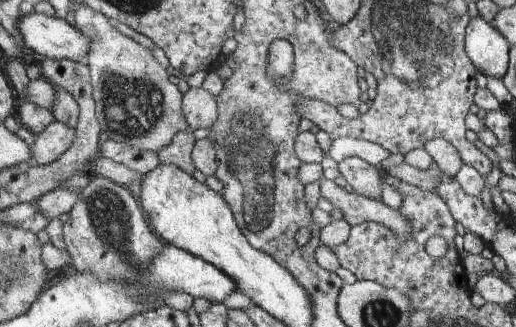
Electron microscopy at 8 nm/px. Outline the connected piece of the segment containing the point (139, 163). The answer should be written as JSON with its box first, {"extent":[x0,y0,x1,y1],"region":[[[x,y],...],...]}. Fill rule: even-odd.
{"extent":[101,139,159,175],"region":[[[108,139],[101,143],[101,154],[109,160],[124,164],[136,173],[146,175],[159,165],[159,154],[150,150],[141,150],[133,145]]]}

